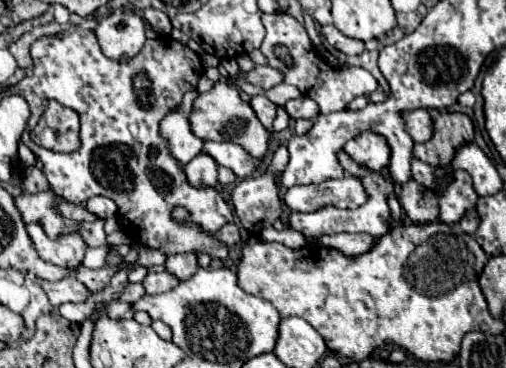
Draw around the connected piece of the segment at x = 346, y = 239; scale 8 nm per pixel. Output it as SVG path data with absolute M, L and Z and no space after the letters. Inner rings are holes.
M338 233L338 235L324 235L320 239L306 237L308 243L320 243L324 247L336 247L344 251L344 255L360 255L368 251L374 243L374 237L364 233Z

